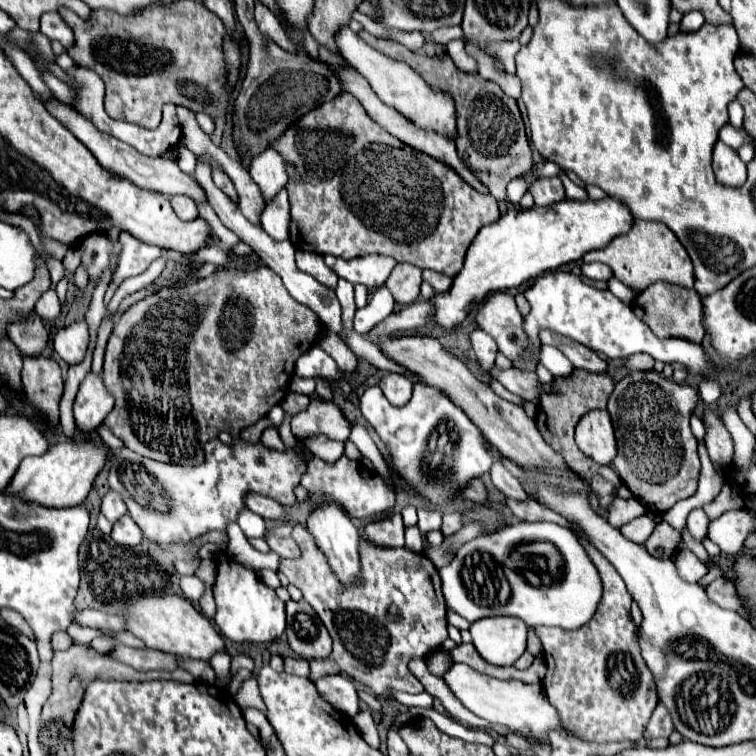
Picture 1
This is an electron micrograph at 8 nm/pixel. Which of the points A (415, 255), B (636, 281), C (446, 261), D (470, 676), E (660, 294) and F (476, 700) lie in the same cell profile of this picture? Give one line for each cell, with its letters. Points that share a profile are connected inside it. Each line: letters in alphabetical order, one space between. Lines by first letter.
A C
B
D F
E

